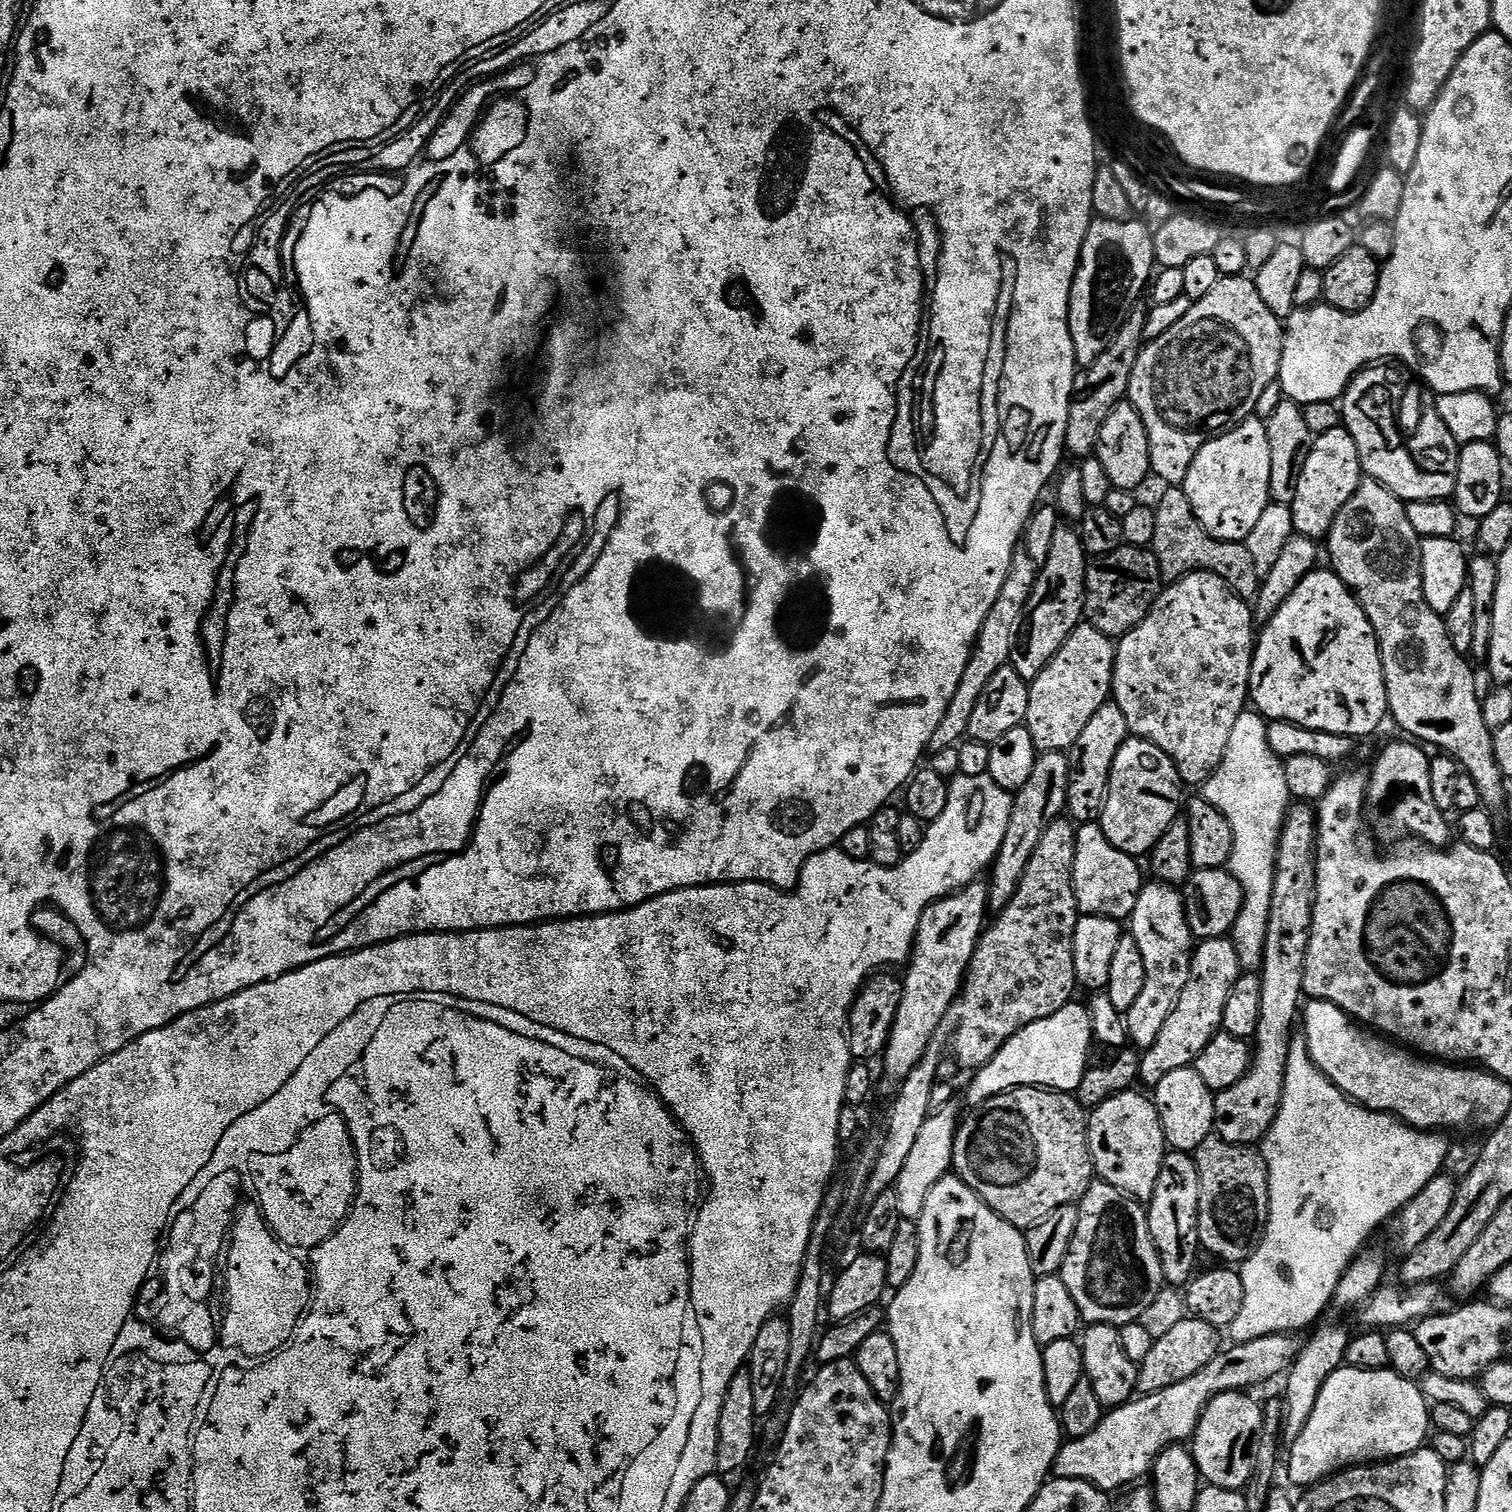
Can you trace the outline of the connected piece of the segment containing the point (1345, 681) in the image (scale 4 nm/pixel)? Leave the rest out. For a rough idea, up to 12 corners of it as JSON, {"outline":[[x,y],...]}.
{"outline":[[1331,570],[1263,625],[1250,704],[1368,736],[1389,715],[1374,626]]}

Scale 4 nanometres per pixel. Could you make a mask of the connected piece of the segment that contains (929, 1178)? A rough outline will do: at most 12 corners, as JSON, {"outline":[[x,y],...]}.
{"outline":[[951,1102],[922,1122],[894,1189],[919,1221],[930,1190],[952,1172],[958,1127]]}

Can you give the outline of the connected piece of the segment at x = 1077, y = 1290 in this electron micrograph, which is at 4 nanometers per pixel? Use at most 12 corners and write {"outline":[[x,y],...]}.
{"outline":[[1093,1182],[1058,1275],[1081,1321],[1137,1323],[1166,1287],[1145,1205]]}

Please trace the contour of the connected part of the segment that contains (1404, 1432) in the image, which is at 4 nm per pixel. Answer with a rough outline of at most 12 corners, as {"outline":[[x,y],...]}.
{"outline":[[1342,1366],[1290,1445],[1288,1476],[1425,1447],[1430,1402],[1388,1368]]}

